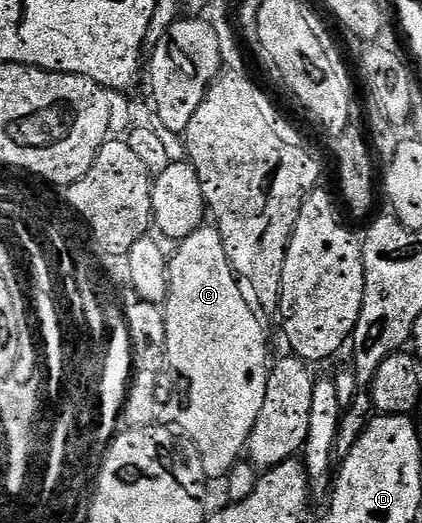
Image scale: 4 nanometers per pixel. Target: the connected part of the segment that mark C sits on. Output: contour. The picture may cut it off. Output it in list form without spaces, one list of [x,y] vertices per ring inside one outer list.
[[[198,228],[177,242],[175,249],[178,250],[169,258],[170,282],[164,302],[164,352],[171,371],[179,373],[186,384],[186,390],[174,409],[174,421],[190,436],[191,443],[195,445],[191,446],[202,460],[202,470],[207,478],[222,479],[243,456],[252,427],[256,427],[256,415],[260,415],[260,407],[264,407],[264,391],[268,391],[272,356],[270,357],[270,345],[266,342],[266,329],[262,326],[261,319],[254,314],[255,306],[248,300],[234,267],[230,264],[222,236],[217,228],[209,228]]]

